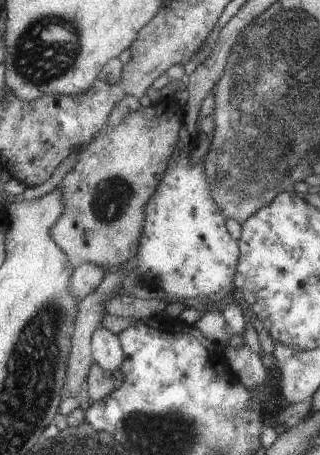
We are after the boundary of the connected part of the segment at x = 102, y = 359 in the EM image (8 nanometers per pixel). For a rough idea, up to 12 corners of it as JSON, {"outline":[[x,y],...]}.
{"outline":[[98,326],[90,336],[92,360],[107,372],[121,366],[118,336]]}

